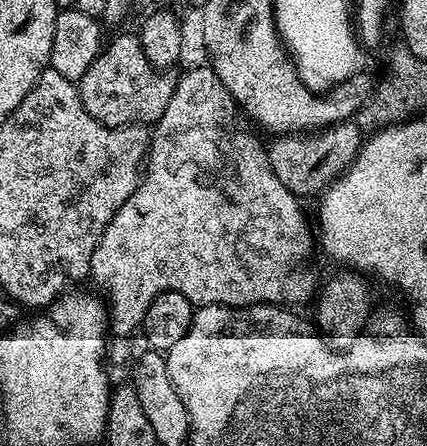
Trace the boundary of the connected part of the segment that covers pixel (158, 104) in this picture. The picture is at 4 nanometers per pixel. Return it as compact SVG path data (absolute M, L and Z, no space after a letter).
M135 33L109 37L78 81L80 99L86 112L107 126L155 124L162 112L166 112L166 104L170 104L173 85L173 75L158 72L143 54L142 44Z

